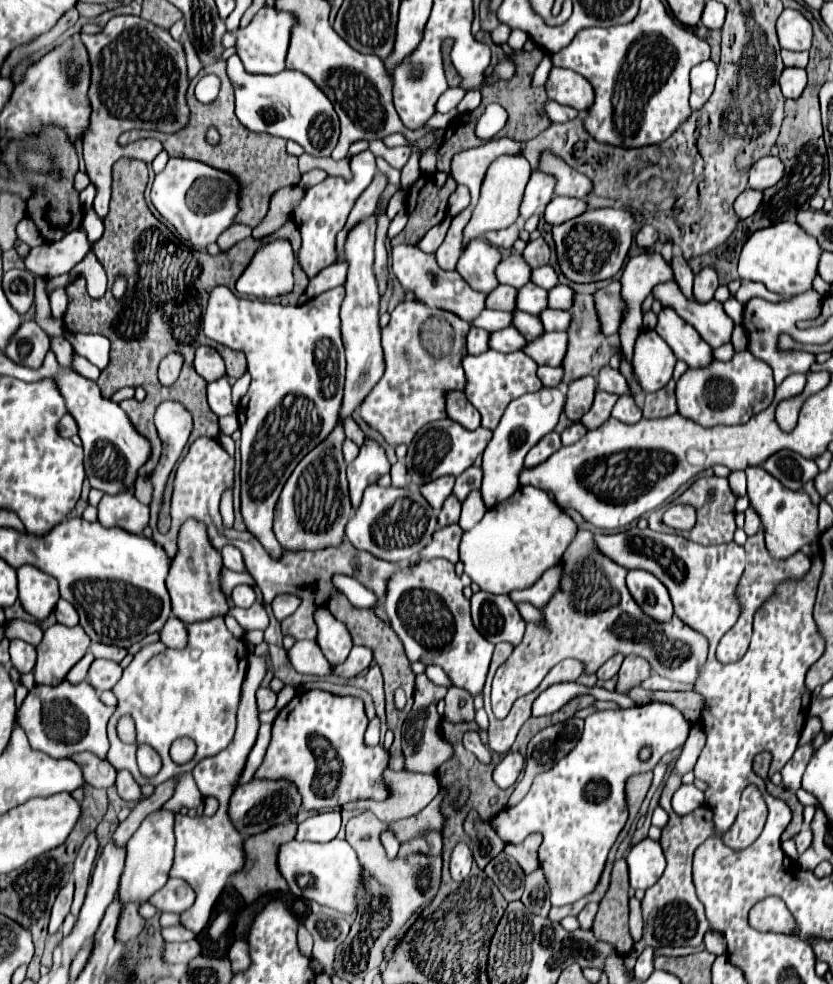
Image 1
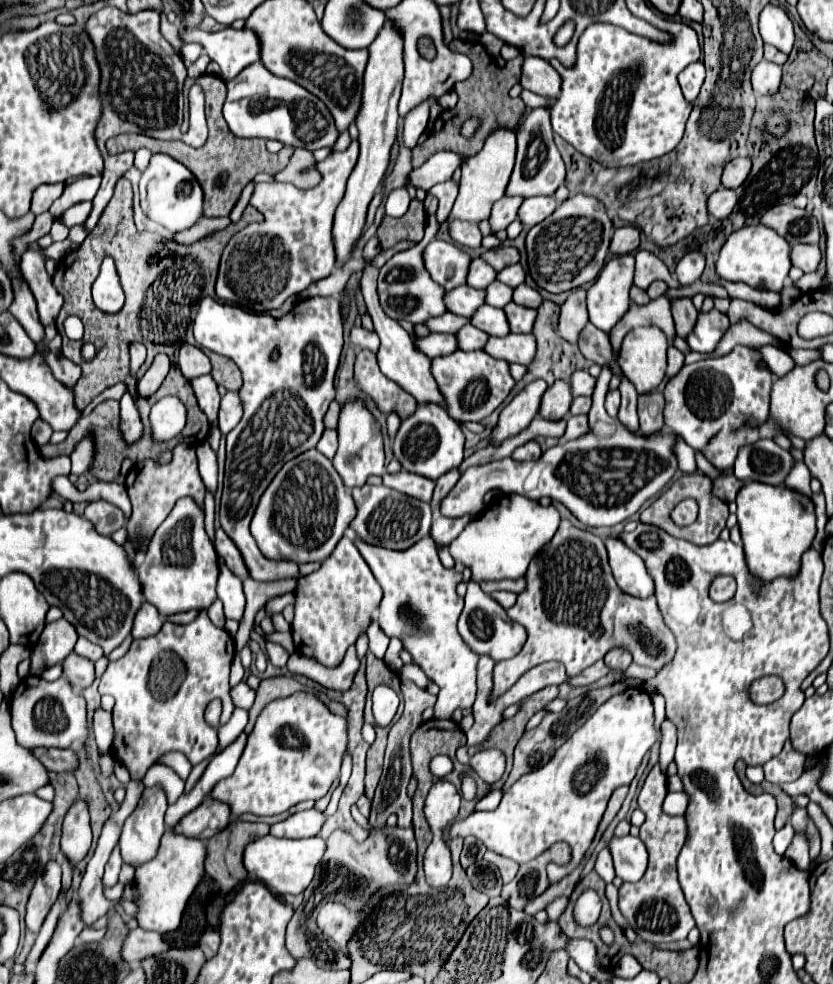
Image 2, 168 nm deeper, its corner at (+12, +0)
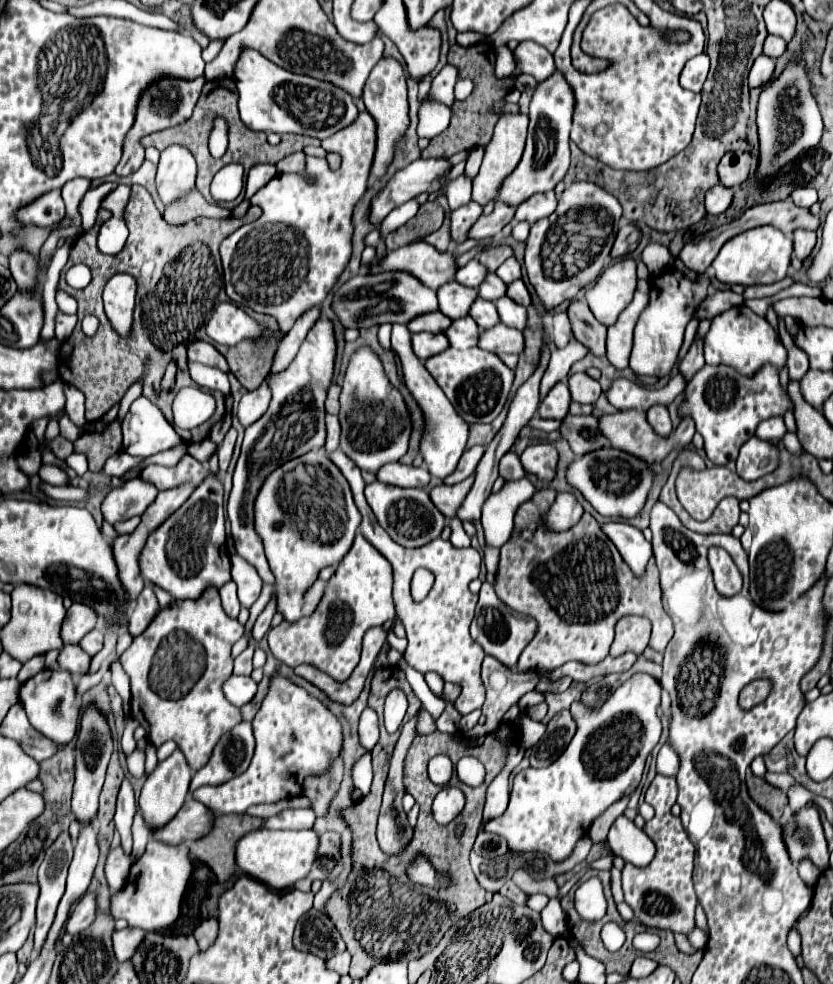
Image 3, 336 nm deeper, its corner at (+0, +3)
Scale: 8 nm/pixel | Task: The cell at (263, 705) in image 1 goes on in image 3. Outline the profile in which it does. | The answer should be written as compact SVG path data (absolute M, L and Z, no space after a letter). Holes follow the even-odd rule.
M232 675L226 683L224 683L224 693L226 693L226 699L238 707L250 703L256 695L256 689L258 685L252 681L252 677L238 677L238 675Z

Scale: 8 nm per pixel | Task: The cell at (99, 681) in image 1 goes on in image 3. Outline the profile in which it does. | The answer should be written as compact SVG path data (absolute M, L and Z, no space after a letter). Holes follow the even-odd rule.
M64 645L58 657L58 663L62 669L70 671L76 679L88 673L88 665L90 665L92 657L88 657L88 653L84 653L78 645Z

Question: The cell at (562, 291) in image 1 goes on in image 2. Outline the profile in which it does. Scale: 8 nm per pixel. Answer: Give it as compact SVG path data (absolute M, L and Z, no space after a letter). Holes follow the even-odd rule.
M520 284L512 292L512 302L514 304L520 304L520 306L526 306L526 308L538 308L540 306L540 300L542 300L540 294L534 288L526 286L526 284Z

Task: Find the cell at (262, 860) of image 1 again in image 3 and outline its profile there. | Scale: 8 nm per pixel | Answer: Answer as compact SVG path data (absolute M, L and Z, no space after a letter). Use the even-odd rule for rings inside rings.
M246 813L242 815L218 815L214 829L194 841L190 845L190 851L204 861L218 877L218 881L226 883L236 869L236 841L244 837L244 833L256 831L264 825L264 819L260 817L250 817Z

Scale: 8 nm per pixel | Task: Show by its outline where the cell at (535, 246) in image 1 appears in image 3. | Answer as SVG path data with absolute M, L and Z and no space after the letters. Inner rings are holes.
M492 245L480 253L480 263L484 263L490 271L496 271L508 257L514 257L510 245Z

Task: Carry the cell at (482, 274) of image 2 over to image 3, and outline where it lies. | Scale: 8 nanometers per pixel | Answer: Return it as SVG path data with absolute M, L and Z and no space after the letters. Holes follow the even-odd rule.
M474 257L470 263L466 263L464 267L458 269L456 281L460 281L462 285L468 285L468 287L478 287L482 283L484 275L488 275L488 269L484 269L484 265L480 265L478 257Z

